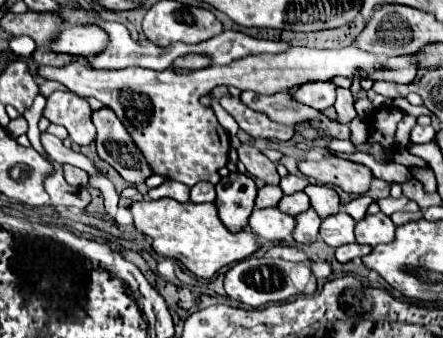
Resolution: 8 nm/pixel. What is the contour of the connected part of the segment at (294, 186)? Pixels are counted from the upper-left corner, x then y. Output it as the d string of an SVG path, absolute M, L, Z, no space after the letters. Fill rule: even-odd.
M288 174L286 178L282 178L282 180L280 180L280 188L282 188L282 192L284 192L284 194L302 192L306 186L308 186L308 180L302 180L302 178L292 176L292 174Z

